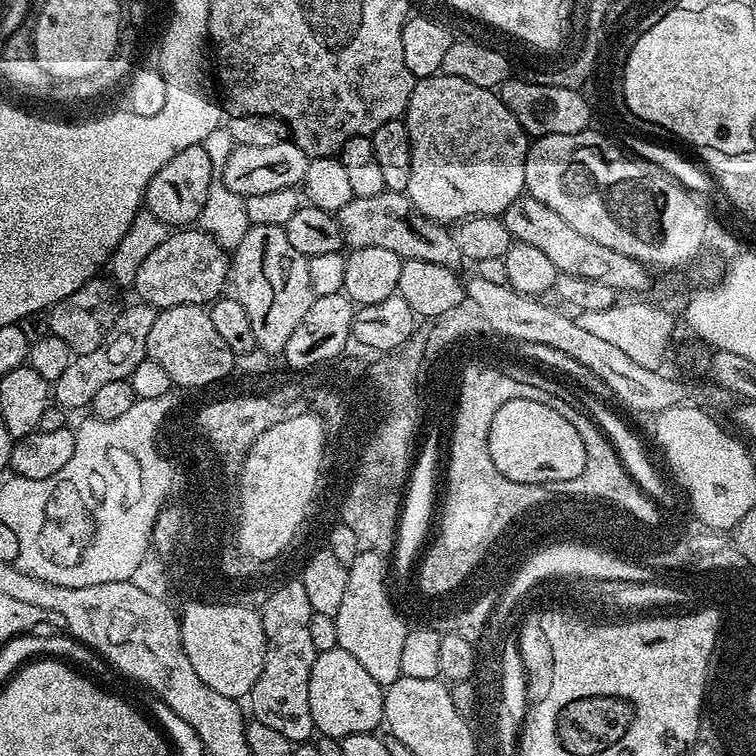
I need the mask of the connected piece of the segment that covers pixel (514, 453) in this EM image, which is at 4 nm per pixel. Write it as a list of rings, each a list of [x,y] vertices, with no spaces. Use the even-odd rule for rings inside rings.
[[[522,402],[503,407],[496,426],[492,428],[492,436],[488,442],[489,454],[496,463],[498,471],[514,482],[528,484],[552,483],[556,479],[574,479],[586,466],[586,446],[582,434],[578,434],[576,426],[564,417],[559,407],[542,402]]]

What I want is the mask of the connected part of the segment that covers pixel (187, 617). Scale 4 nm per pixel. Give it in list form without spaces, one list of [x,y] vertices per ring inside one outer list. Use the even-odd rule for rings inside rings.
[[[201,602],[184,604],[180,616],[180,633],[194,670],[212,690],[233,698],[249,695],[262,674],[266,641],[260,613],[255,608],[234,604],[216,604],[206,608]]]

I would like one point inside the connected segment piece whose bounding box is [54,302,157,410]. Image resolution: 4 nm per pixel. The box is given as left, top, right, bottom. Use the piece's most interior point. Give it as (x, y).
(124, 349)

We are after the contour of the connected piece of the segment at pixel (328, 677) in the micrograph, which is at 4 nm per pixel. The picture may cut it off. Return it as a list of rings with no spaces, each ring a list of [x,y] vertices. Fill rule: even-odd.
[[[338,646],[331,647],[317,655],[310,670],[310,714],[316,723],[316,732],[333,738],[376,732],[384,724],[385,689],[354,654]]]

